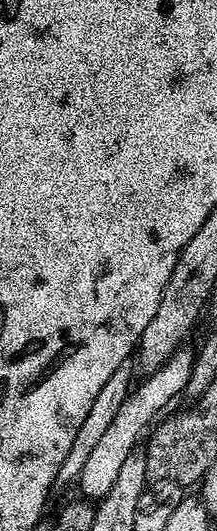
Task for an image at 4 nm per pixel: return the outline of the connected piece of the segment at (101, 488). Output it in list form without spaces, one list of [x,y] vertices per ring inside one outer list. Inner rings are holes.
[[[178,349],[174,351],[169,360],[158,371],[148,372],[144,376],[145,380],[142,383],[140,380],[130,390],[129,396],[123,401],[123,405],[119,405],[119,413],[115,413],[111,425],[103,432],[103,438],[96,443],[95,449],[87,456],[87,465],[83,465],[79,488],[81,487],[80,494],[84,498],[90,501],[99,501],[111,490],[111,485],[115,485],[115,481],[119,478],[119,469],[123,469],[123,461],[127,461],[127,457],[131,457],[138,450],[143,436],[150,430],[154,420],[162,414],[160,411],[176,395],[180,396],[184,392],[187,377],[191,377],[191,369],[195,358],[192,350],[190,352],[185,350]],[[137,442],[139,442],[138,447]]]

